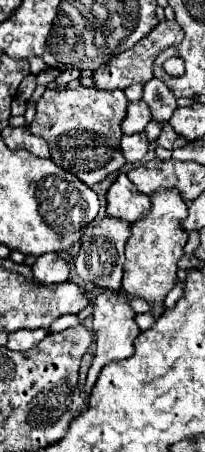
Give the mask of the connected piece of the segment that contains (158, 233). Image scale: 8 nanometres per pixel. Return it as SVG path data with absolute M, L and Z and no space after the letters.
M155 192L155 196L151 196L151 212L131 226L131 236L125 246L121 290L129 296L149 302L155 318L161 316L165 308L163 300L177 282L177 262L183 256L183 246L189 238L179 226L183 216L187 216L187 204L179 192Z

